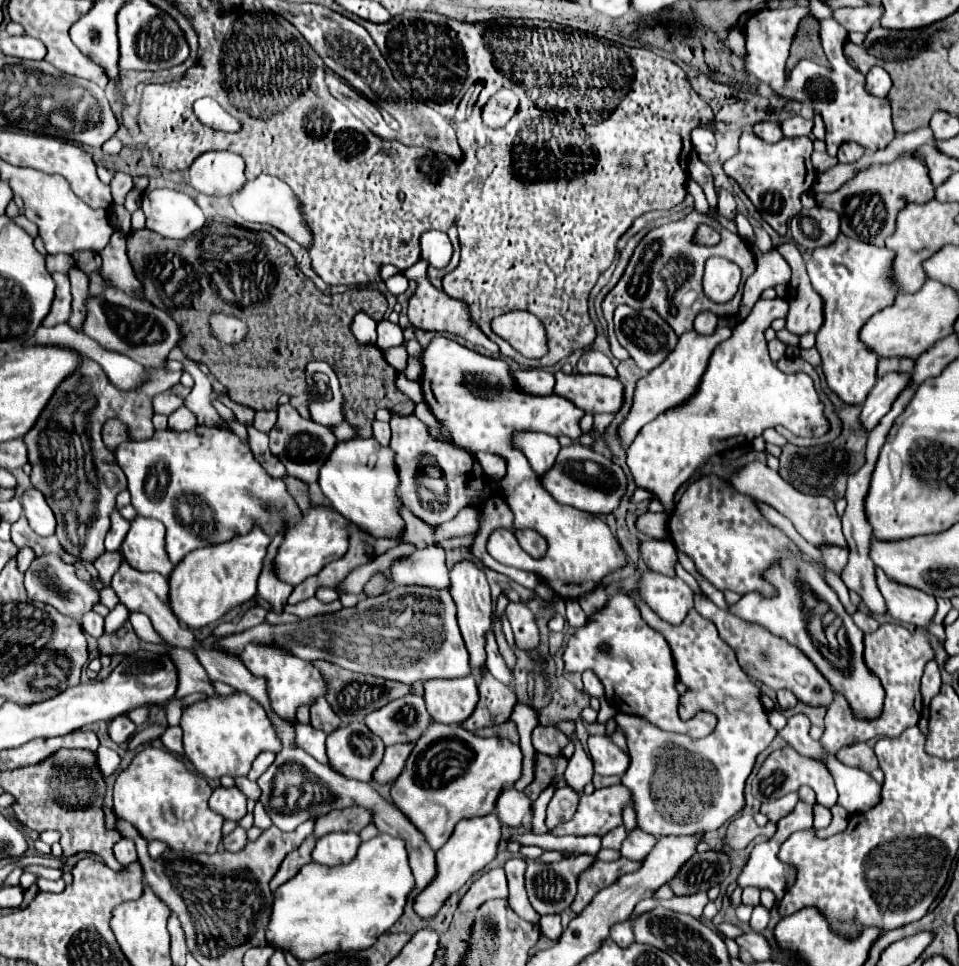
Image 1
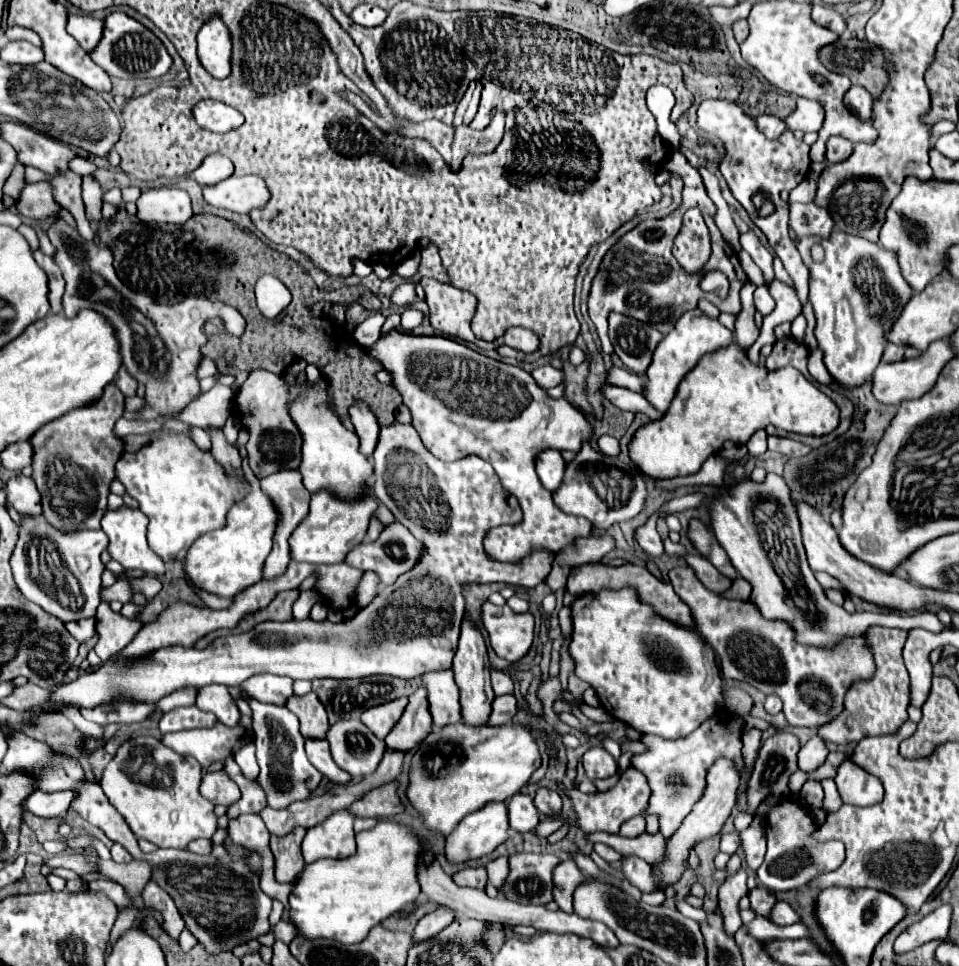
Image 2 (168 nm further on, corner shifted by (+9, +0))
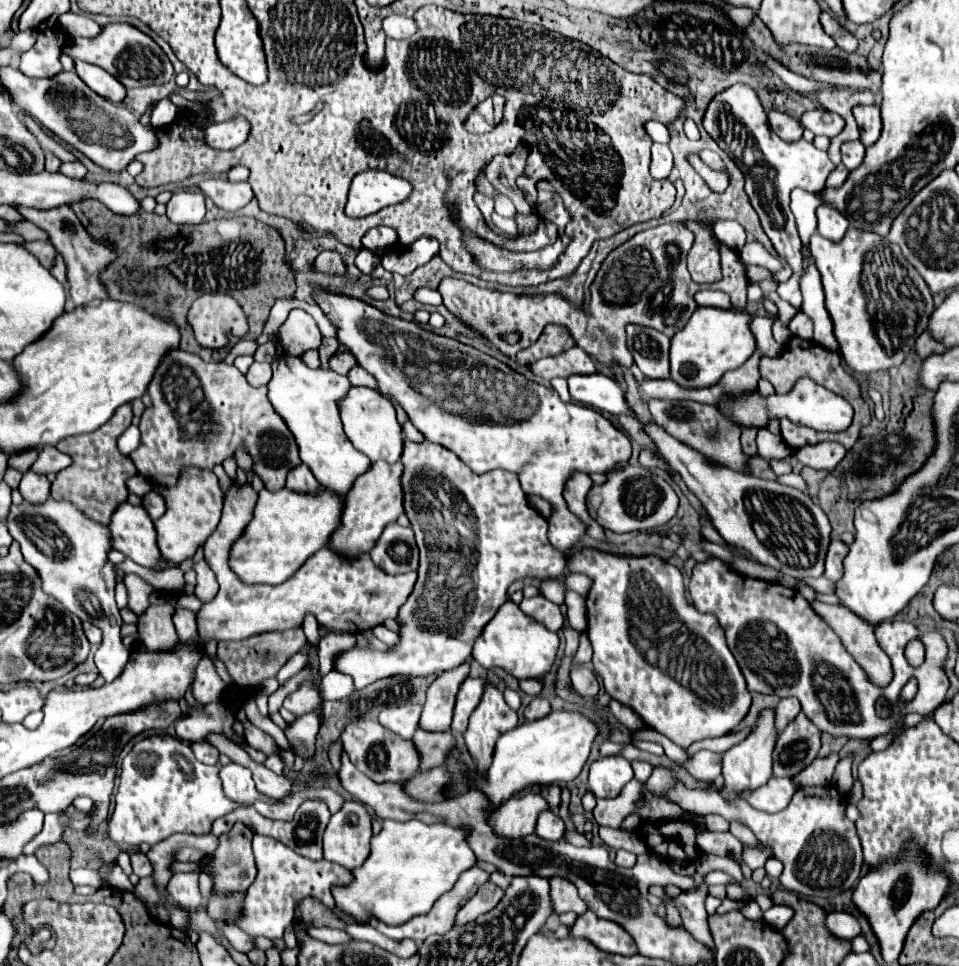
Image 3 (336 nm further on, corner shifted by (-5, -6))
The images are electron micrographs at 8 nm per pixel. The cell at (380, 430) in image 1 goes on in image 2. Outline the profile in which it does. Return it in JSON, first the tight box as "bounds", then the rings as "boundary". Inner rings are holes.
{"bounds":[350,402,380,458],"boundary":[[[360,402],[350,408],[350,418],[352,418],[356,434],[360,438],[360,452],[366,454],[368,458],[372,458],[372,452],[378,442],[378,432],[380,432],[376,416],[372,414],[372,410],[366,404]]]}

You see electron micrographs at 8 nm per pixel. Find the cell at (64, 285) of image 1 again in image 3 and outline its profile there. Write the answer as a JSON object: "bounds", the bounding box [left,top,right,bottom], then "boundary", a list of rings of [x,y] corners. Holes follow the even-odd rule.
{"bounds":[22,240,56,268],"boundary":[[[34,240],[34,242],[24,242],[22,246],[26,250],[30,250],[40,260],[40,264],[44,268],[50,268],[52,266],[54,256],[56,256],[56,250],[54,250],[54,246],[50,242],[38,242],[38,240]]]}

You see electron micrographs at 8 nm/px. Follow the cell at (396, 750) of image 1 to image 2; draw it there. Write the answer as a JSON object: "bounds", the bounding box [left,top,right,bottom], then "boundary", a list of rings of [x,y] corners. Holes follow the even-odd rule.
{"bounds":[386,688,434,752],"boundary":[[[418,688],[410,698],[408,706],[400,718],[400,722],[392,728],[392,734],[386,736],[386,748],[410,752],[426,734],[434,728],[428,702],[426,702],[426,690]]]}

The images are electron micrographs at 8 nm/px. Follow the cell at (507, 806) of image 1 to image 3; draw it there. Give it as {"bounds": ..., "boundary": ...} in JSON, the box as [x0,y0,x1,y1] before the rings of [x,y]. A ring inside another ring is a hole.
{"bounds":[536,812,564,840],"boundary":[[[542,812],[536,824],[536,834],[544,840],[560,840],[564,836],[564,820],[554,812]]]}

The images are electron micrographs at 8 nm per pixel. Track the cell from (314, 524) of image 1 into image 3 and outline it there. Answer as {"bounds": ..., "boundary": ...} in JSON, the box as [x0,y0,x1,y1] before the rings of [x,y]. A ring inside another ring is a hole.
{"bounds":[330,462,404,558],"boundary":[[[374,462],[366,474],[362,474],[352,490],[346,494],[346,504],[342,510],[340,528],[330,536],[330,548],[342,552],[346,558],[354,558],[362,552],[370,552],[374,542],[380,538],[386,524],[396,522],[396,518],[404,512],[404,492],[402,492],[402,462],[386,464]]]}

